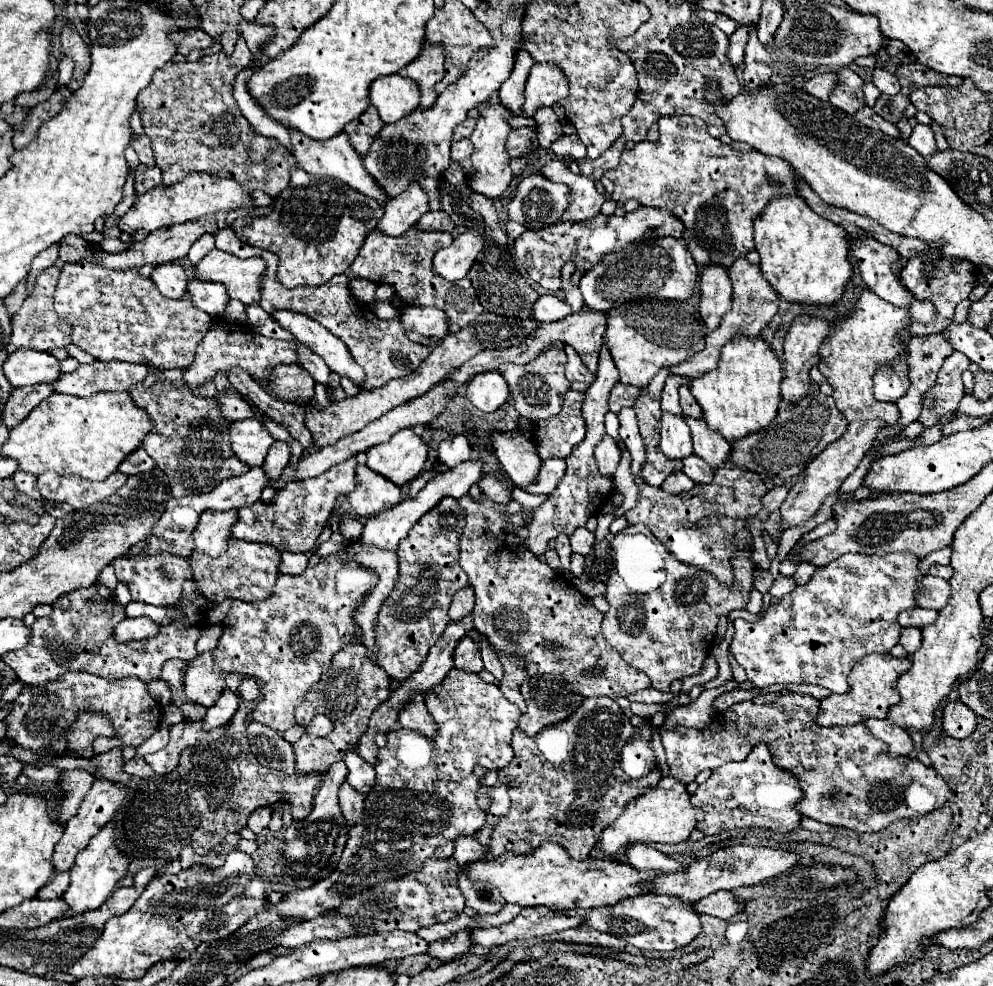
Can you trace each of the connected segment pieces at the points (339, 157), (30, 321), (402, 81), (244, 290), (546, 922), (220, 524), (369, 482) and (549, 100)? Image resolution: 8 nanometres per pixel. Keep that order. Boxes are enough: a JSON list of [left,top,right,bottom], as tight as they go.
[[290,130,386,206],[8,266,72,354],[370,74,420,122],[194,248,266,304],[472,906,584,948],[192,510,236,558],[348,466,402,518],[524,62,568,118]]

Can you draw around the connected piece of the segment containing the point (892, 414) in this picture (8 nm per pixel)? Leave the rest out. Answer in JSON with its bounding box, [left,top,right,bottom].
[818,290,912,425]

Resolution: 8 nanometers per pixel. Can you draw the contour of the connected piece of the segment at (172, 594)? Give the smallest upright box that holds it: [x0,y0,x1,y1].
[112,554,192,606]

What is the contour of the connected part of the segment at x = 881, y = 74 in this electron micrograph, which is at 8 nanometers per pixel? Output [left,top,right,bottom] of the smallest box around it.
[872,68,900,94]

